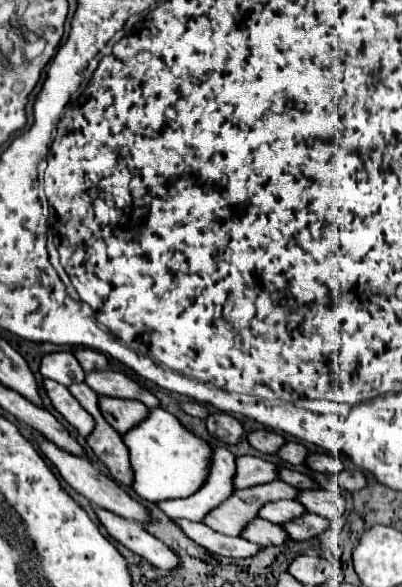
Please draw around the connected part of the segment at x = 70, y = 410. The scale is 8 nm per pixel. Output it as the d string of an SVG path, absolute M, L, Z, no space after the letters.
M45 379L45 389L47 389L47 395L53 403L53 407L83 435L91 435L95 423L93 423L93 417L81 407L81 403L77 403L77 399L73 399L73 395L69 393L69 389L57 381L51 381L51 379Z

